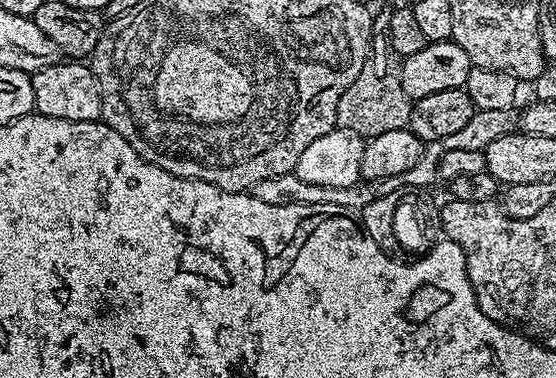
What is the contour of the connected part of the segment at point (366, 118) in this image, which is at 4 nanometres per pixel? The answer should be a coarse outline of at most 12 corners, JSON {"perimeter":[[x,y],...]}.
{"perimeter":[[373,34],[336,126],[365,141],[407,127],[401,56]]}

